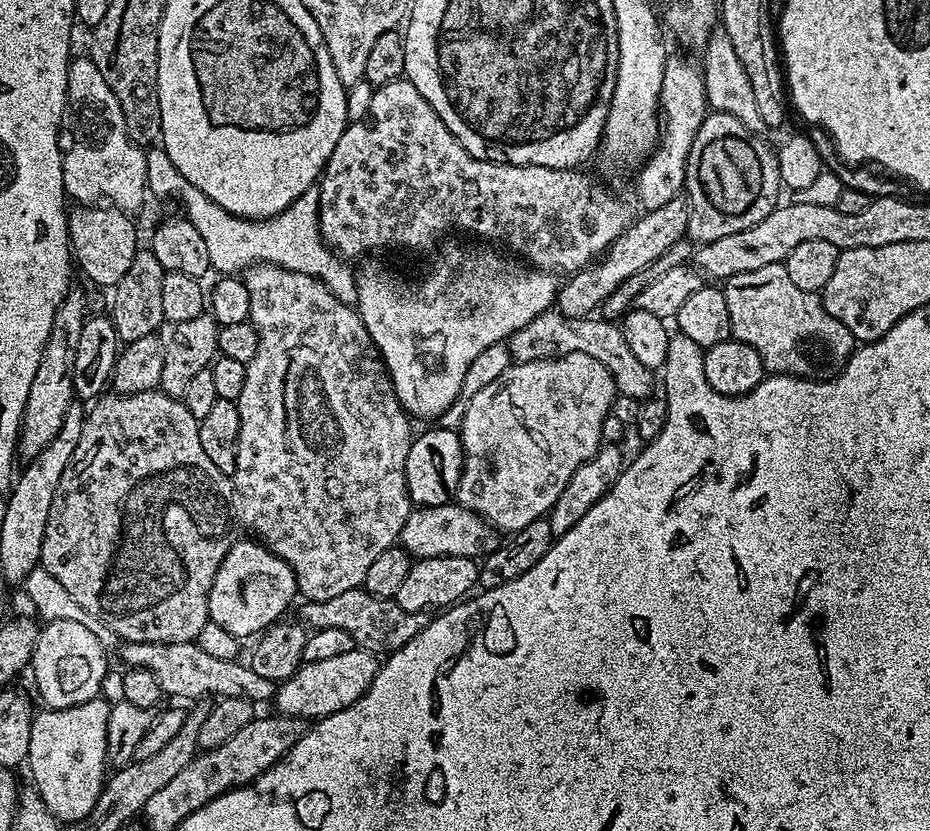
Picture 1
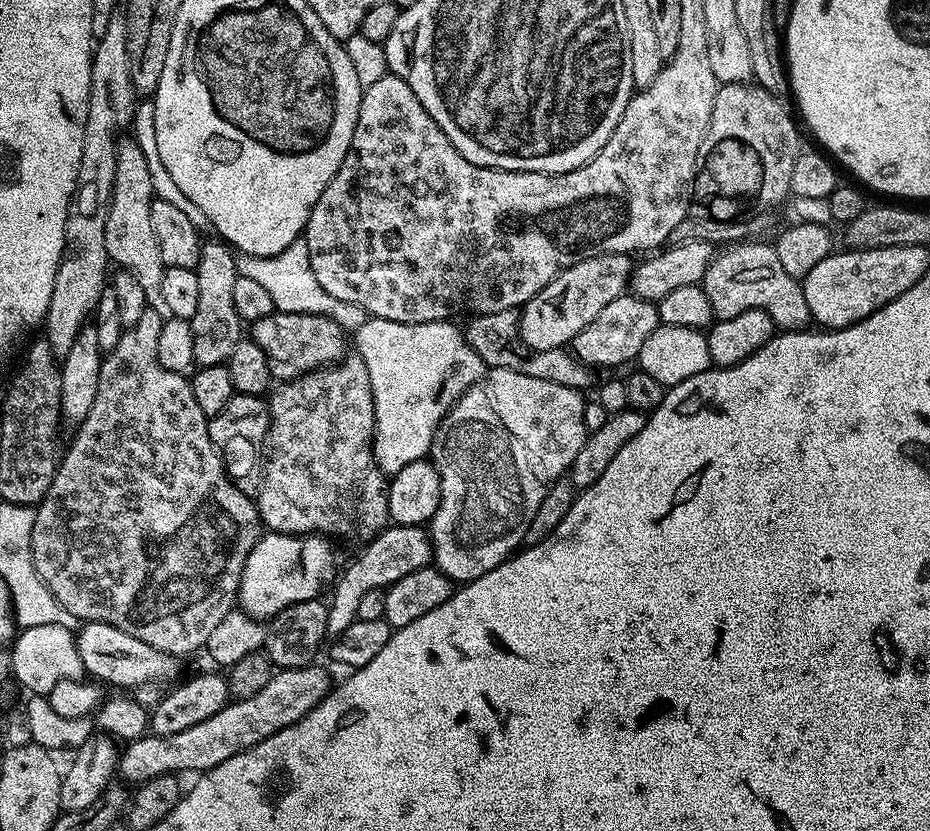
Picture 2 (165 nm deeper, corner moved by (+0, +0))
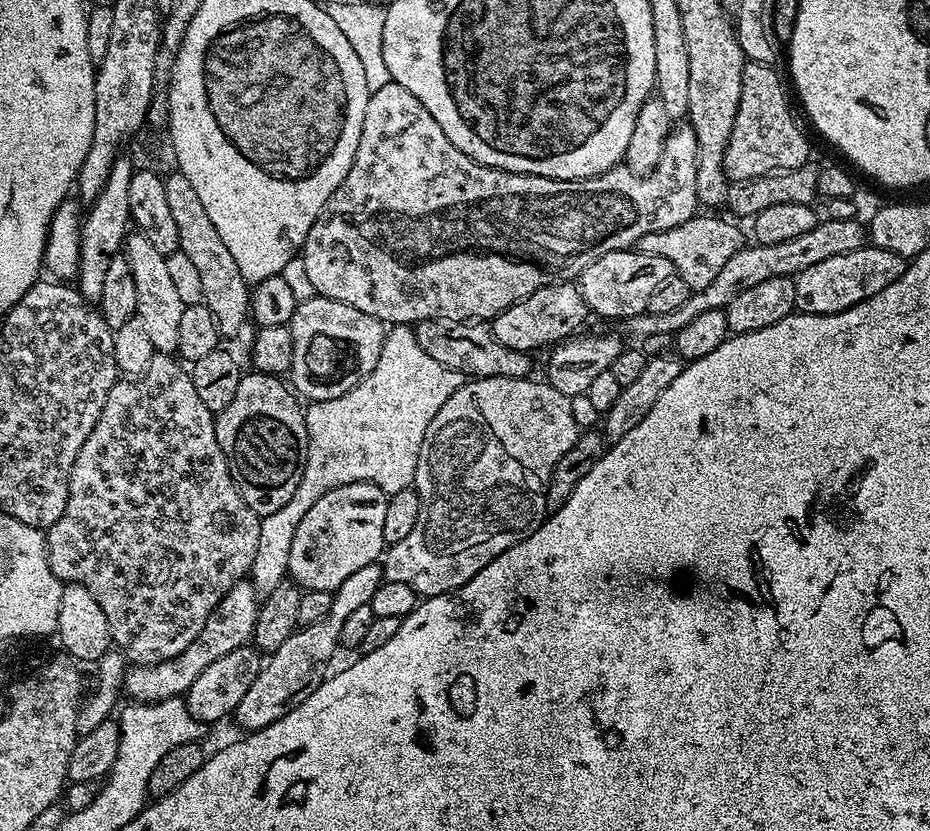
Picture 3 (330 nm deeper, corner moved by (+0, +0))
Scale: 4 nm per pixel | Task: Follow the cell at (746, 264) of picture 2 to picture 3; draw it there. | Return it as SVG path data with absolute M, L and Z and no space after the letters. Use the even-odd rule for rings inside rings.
M691 216L682 226L670 226L666 230L658 230L654 234L646 234L640 239L639 251L646 254L658 254L658 258L666 258L672 264L675 275L686 282L694 292L710 286L714 276L739 248L745 247L746 239L740 228L731 219L723 220L720 216ZM729 220L729 221L728 221Z

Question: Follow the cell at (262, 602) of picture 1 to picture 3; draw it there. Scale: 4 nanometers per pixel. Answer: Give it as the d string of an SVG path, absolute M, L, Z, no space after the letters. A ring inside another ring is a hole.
M350 482L339 484L332 488L306 514L302 522L298 522L298 530L294 534L294 542L290 546L290 562L288 563L288 576L301 589L309 592L335 592L350 574L362 570L362 566L370 566L377 563L386 551L386 545L382 538L382 525L386 518L386 506L389 493L383 492L378 486L366 482Z

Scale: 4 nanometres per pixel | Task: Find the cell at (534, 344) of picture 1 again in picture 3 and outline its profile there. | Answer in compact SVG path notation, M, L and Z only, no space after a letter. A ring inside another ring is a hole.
M419 320L414 326L418 346L442 366L458 370L465 378L514 378L525 379L532 368L533 357L526 352L510 350L494 338L491 327L484 322L449 322L446 320Z

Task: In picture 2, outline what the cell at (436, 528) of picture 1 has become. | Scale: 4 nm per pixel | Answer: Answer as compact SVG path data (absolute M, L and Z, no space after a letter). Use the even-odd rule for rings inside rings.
M392 524L361 548L364 549L349 562L348 569L345 572L343 569L334 581L332 600L327 601L329 633L338 634L352 624L356 619L358 602L362 602L364 595L386 590L394 582L398 582L398 578L406 578L406 574L414 574L414 570L429 567L433 563L432 537L418 524Z

